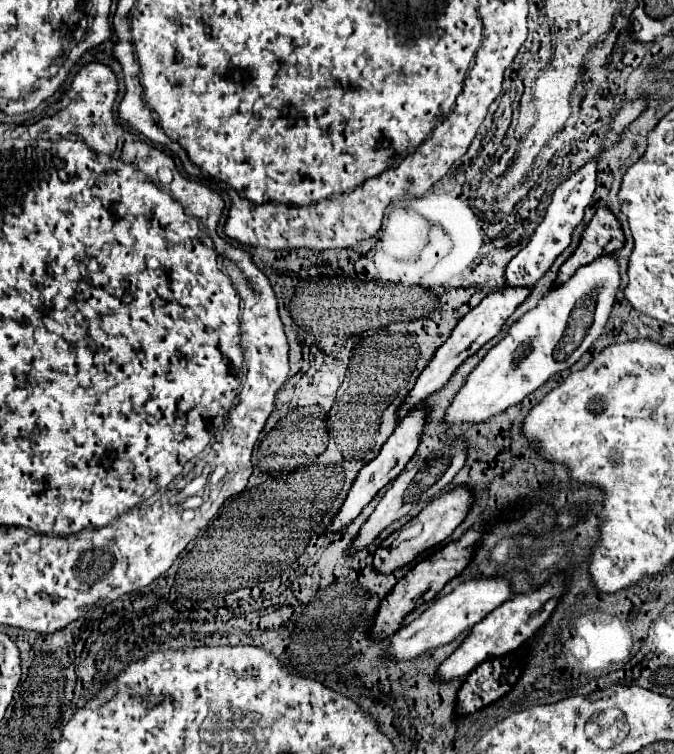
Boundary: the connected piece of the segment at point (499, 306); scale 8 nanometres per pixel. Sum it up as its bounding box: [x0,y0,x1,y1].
[398,287,532,417]

